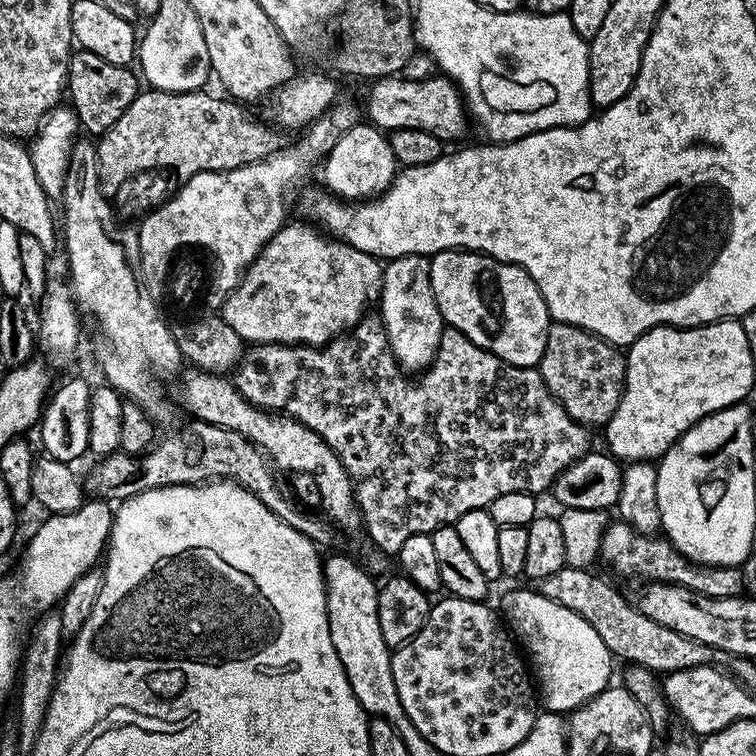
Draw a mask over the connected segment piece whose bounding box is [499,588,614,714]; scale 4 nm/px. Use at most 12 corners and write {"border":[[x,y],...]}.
{"border":[[516,588],[499,611],[547,711],[609,687],[614,657],[586,618]]}

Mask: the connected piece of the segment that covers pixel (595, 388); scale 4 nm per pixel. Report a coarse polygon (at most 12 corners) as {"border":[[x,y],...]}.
{"border":[[549,323],[538,371],[585,426],[618,410],[626,356]]}

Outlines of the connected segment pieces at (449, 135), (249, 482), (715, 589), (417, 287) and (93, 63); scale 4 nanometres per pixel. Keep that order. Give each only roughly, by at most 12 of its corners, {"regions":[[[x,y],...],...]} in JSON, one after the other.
{"regions":[[[443,74],[385,76],[366,116],[381,130],[413,128],[451,142],[470,125]],[[195,418],[139,456],[103,457],[87,491],[123,502],[223,478],[317,545],[333,525],[280,493],[242,434]],[[609,523],[599,559],[613,577],[703,596],[744,592],[739,567],[694,564],[663,535]],[[431,259],[384,264],[378,319],[397,364],[420,374],[446,327]],[[73,51],[66,96],[81,129],[110,130],[137,73]]]}

